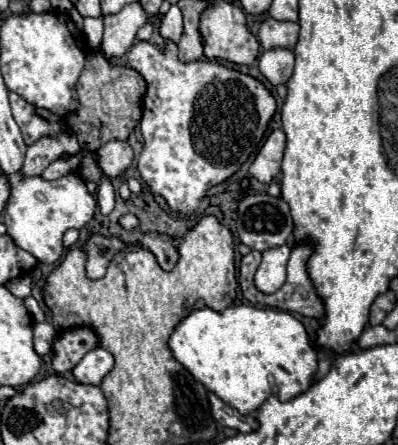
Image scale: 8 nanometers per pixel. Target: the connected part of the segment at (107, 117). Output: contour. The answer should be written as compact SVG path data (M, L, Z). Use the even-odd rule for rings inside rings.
M89 52L85 68L83 68L79 82L77 82L79 108L75 112L67 114L67 118L65 118L69 130L77 136L81 148L83 148L83 140L87 138L89 128L111 130L111 138L127 140L131 130L141 120L141 114L143 114L141 112L141 98L145 96L145 90L147 90L147 84L137 70L113 64L101 52Z

